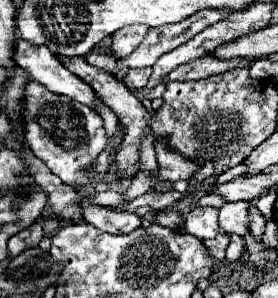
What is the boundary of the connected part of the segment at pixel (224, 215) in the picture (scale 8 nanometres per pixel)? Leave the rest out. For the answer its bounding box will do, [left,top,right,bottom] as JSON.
[220,203,248,235]

